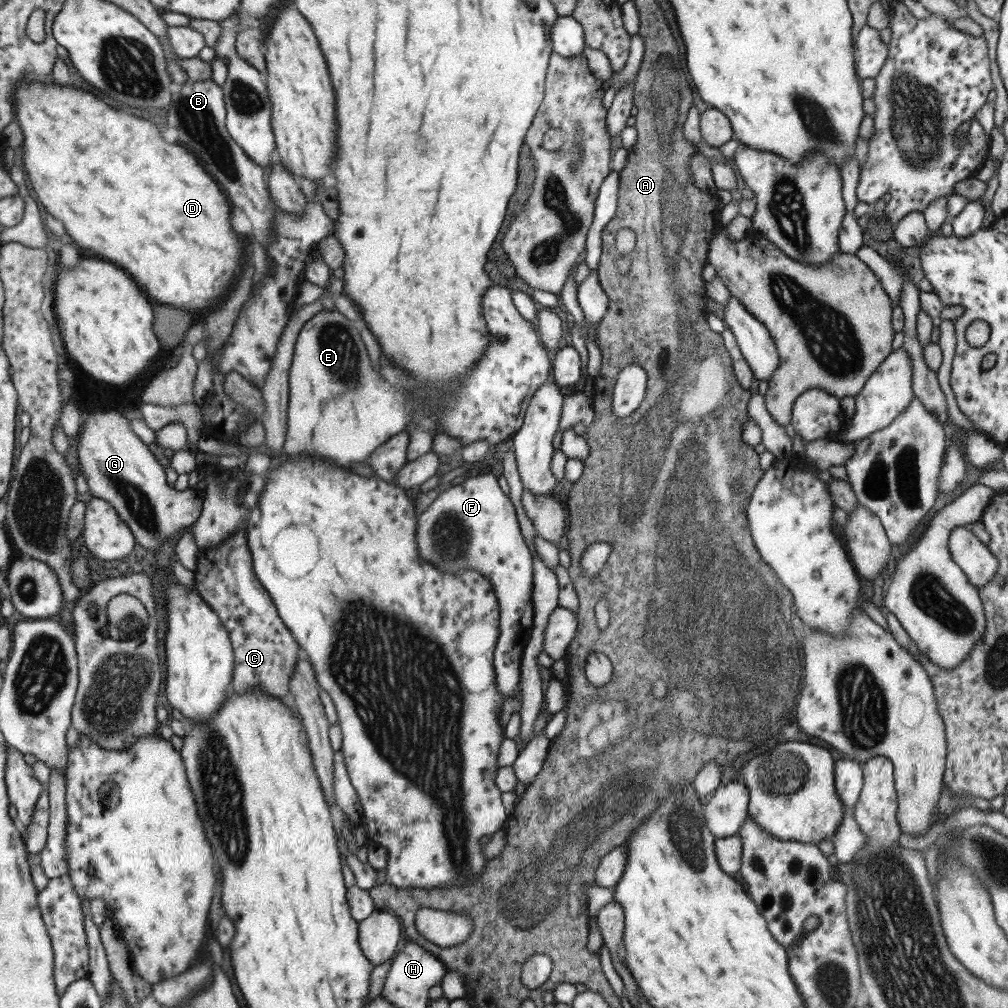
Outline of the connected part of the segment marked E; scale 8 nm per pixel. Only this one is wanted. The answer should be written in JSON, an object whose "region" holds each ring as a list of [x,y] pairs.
{"region":[[[323,309],[317,314],[313,314],[305,324],[300,328],[298,335],[296,336],[294,347],[292,350],[292,359],[290,362],[290,368],[288,370],[288,405],[286,410],[286,437],[283,443],[282,452],[291,456],[298,457],[315,457],[316,459],[323,459],[329,461],[334,465],[337,465],[339,469],[344,471],[350,471],[349,466],[351,464],[361,464],[366,462],[366,458],[379,446],[382,442],[385,442],[389,437],[401,432],[408,425],[408,420],[413,416],[409,416],[403,405],[403,400],[399,398],[397,392],[393,390],[387,390],[385,386],[377,384],[381,382],[379,373],[373,371],[371,364],[369,363],[369,357],[367,357],[367,351],[363,346],[363,342],[359,337],[360,327],[357,323],[348,320],[341,313],[333,310]]]}

